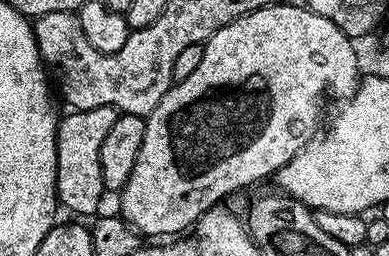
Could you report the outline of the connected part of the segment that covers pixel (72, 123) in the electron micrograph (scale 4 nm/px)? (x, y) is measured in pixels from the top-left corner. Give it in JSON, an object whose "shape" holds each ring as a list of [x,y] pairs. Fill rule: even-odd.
{"shape":[[[97,106],[97,110],[81,110],[80,112],[71,110],[66,113],[59,122],[57,130],[57,182],[55,183],[55,195],[58,203],[63,204],[71,212],[76,212],[76,217],[94,217],[100,211],[99,203],[105,197],[103,179],[101,178],[101,145],[109,134],[113,122],[117,122],[120,113],[109,106]]]}

